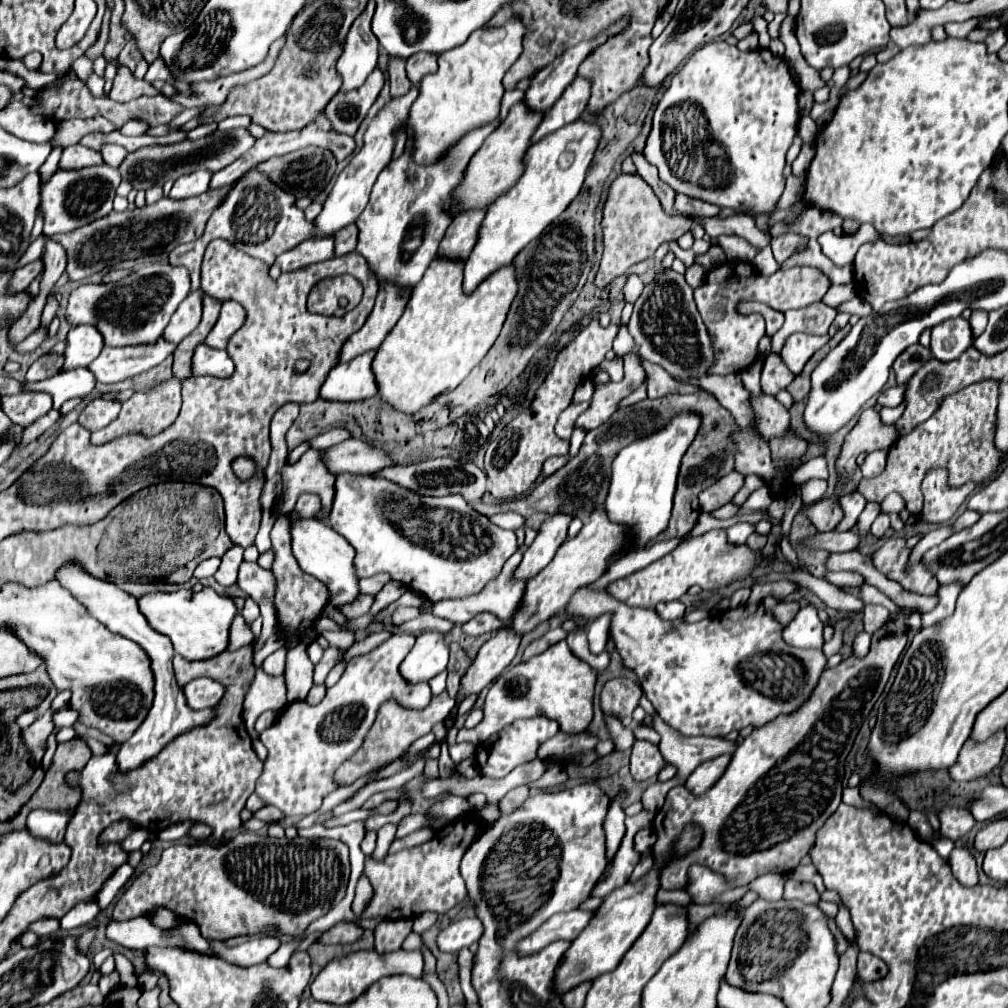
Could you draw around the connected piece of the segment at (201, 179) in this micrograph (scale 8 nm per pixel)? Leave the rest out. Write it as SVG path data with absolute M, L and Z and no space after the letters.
M198 170L192 172L188 176L182 176L174 182L172 190L170 190L170 198L174 200L182 200L182 198L190 198L190 196L198 196L202 192L208 190L208 182L212 180L212 170Z

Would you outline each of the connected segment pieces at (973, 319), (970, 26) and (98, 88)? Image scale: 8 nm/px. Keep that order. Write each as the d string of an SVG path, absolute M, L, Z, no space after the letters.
M972 312L972 316L970 316L968 322L970 322L970 326L972 326L972 334L974 334L974 338L978 338L978 334L982 334L984 328L986 328L988 314L984 314L984 312Z
M985 15L977 16L976 18L966 20L966 22L962 22L962 24L958 24L958 22L946 24L944 28L946 28L948 36L952 36L952 38L964 38L970 30L973 30L980 23L983 17L985 17Z
M92 70L92 74L88 76L86 86L88 86L88 90L90 90L94 96L104 96L104 82L100 80L100 76L98 76L94 70Z

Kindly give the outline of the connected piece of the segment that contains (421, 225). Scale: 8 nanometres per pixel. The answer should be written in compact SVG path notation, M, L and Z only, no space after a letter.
M500 118L488 126L464 134L464 138L450 146L448 154L444 154L436 166L416 166L412 162L412 136L408 136L404 154L380 172L378 180L374 182L368 206L360 218L356 218L356 226L360 230L356 252L368 258L368 266L378 274L378 280L386 278L400 286L412 286L420 282L428 264L438 252L438 244L444 238L448 224L454 218L452 190L456 190L460 178L464 178L464 170L468 168L472 154L476 154L484 138L492 134L498 124Z

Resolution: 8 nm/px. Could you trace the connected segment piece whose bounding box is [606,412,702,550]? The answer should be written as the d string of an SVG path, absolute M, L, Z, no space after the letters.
M680 412L672 416L660 430L622 448L614 458L606 512L612 522L620 522L632 530L634 550L644 548L648 540L656 538L668 526L680 460L692 444L700 422L702 418L698 412Z

